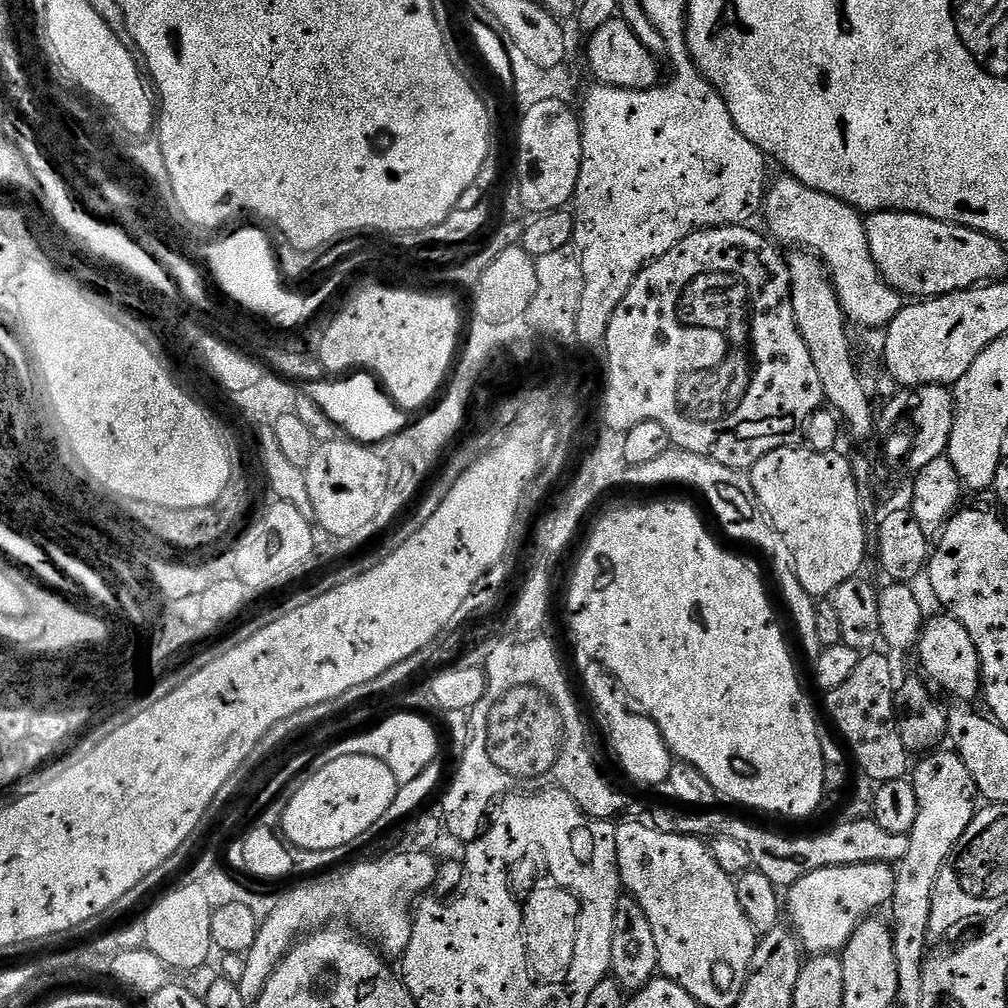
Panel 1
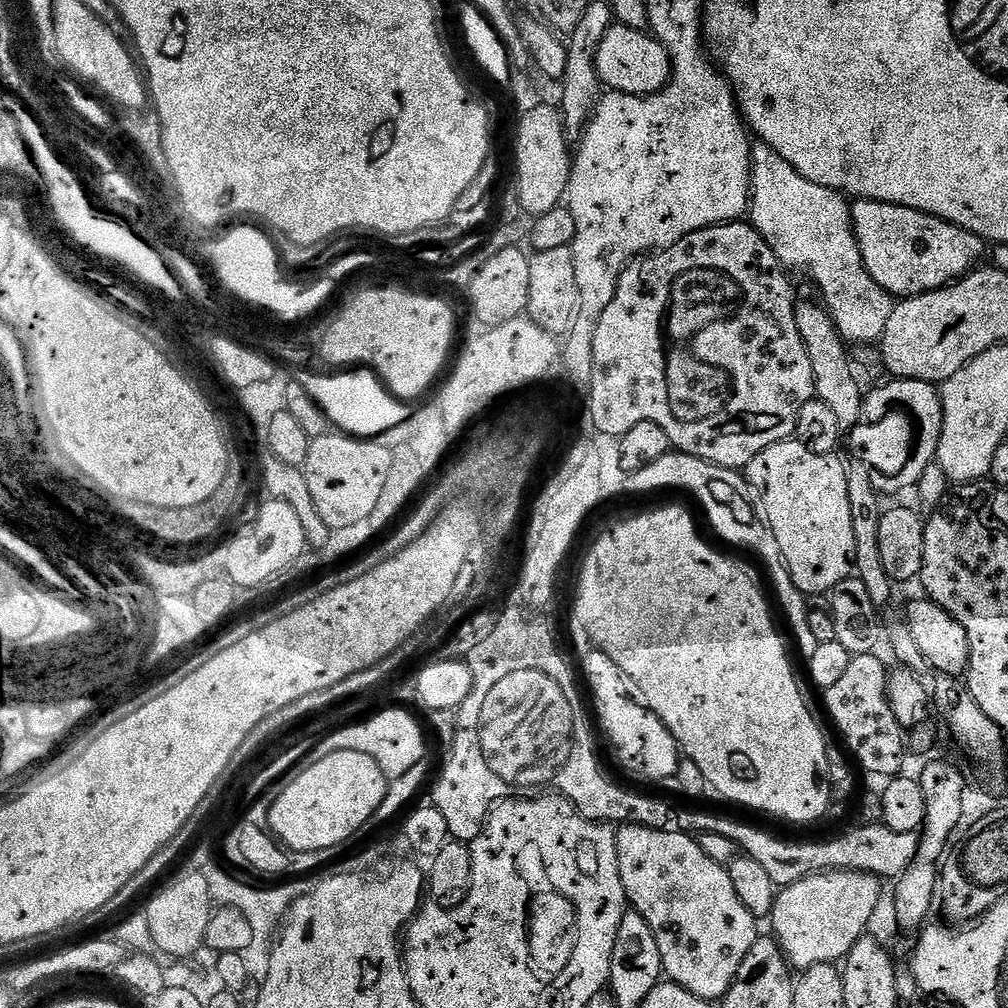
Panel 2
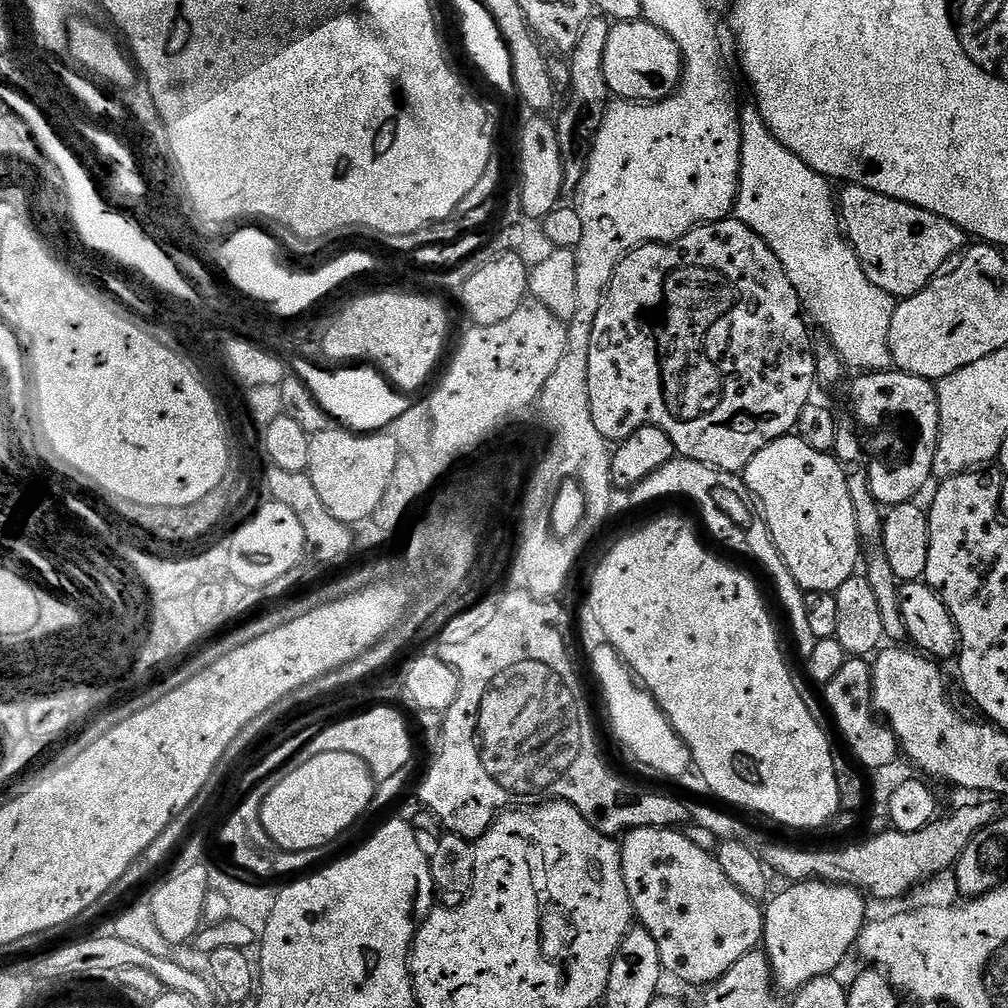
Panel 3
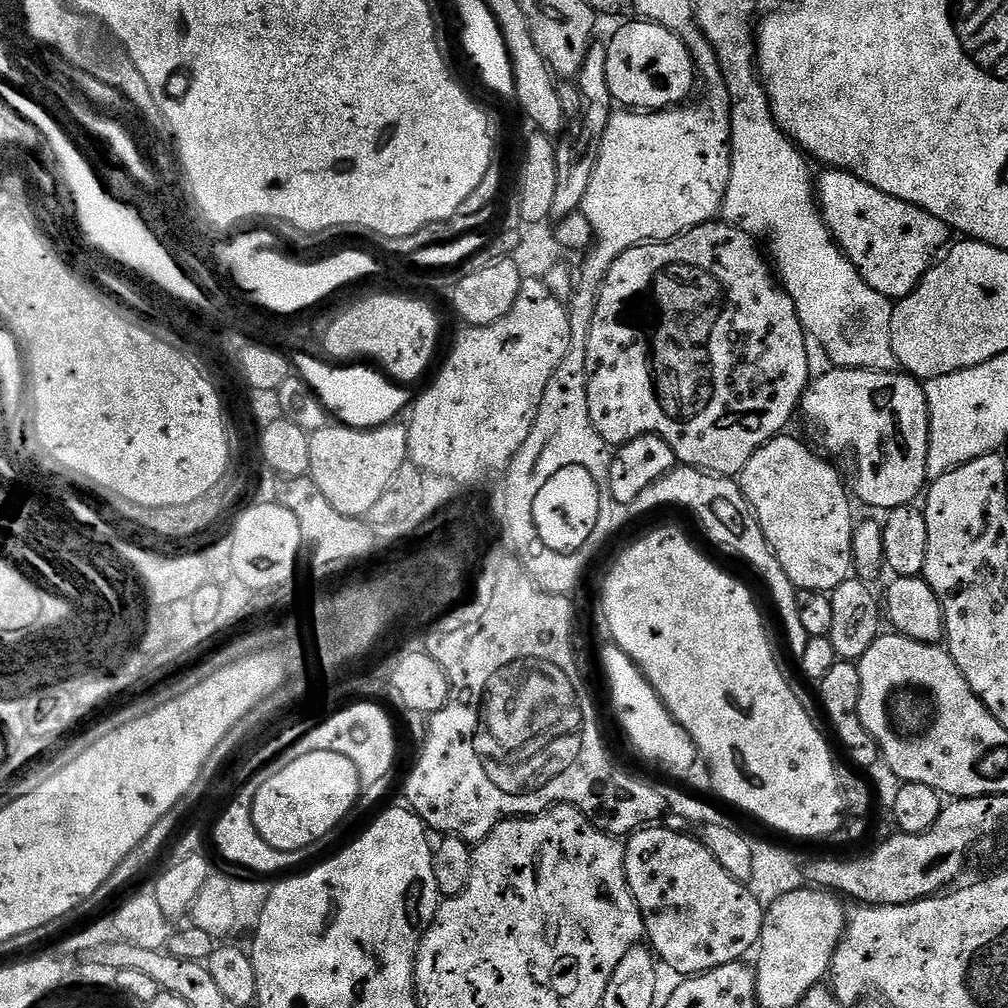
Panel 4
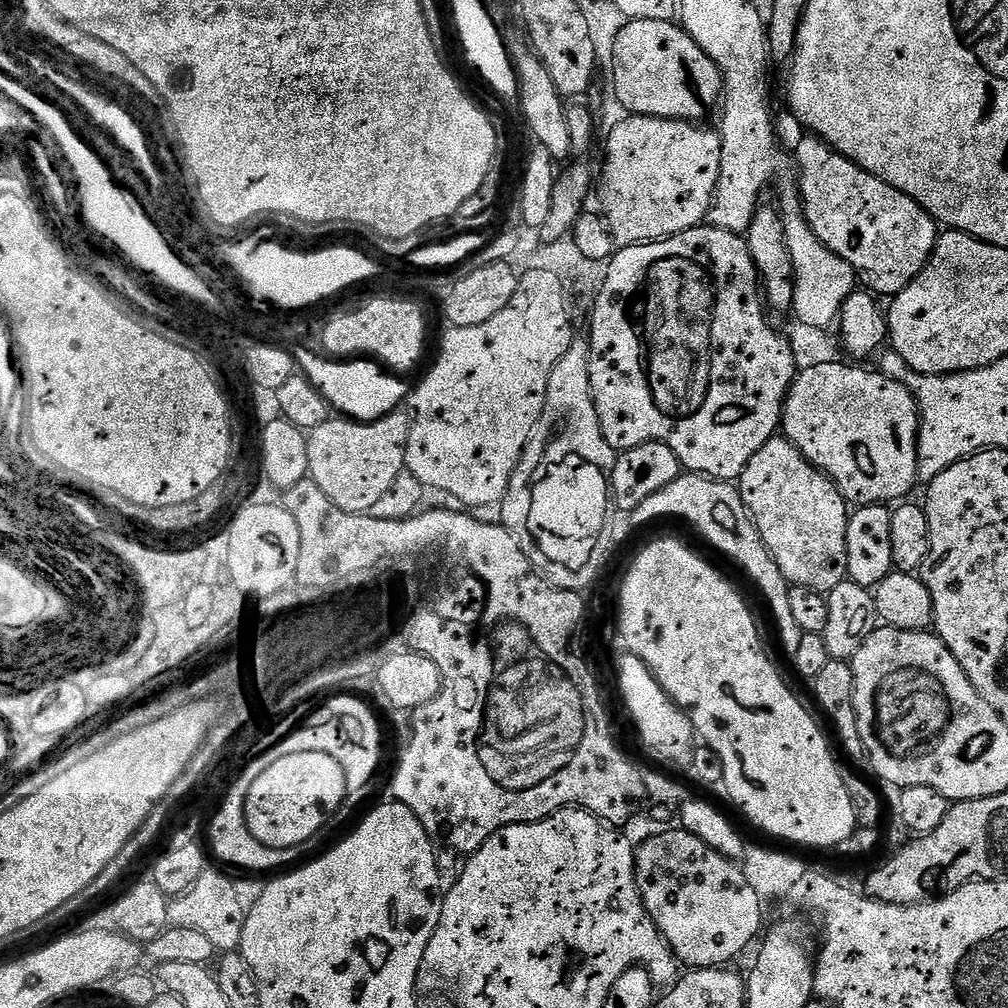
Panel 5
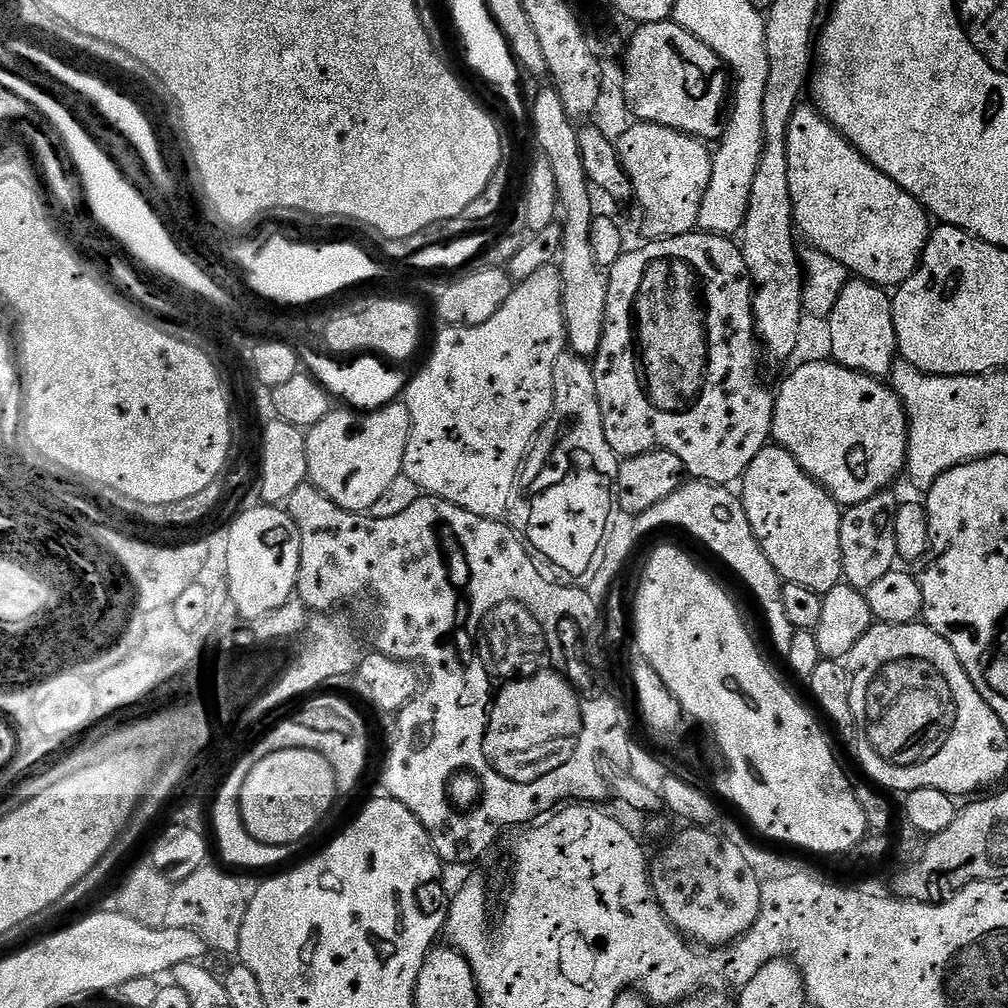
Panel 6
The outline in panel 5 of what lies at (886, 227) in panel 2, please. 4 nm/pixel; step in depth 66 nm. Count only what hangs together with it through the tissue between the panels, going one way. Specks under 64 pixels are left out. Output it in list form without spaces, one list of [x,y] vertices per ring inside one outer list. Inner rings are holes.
[[[811,134],[805,135],[805,140],[796,148],[796,168],[800,171],[798,175],[798,187],[800,190],[800,203],[804,205],[804,217],[810,222],[810,226],[814,230],[814,234],[818,234],[818,238],[830,250],[834,250],[834,254],[838,254],[846,262],[850,262],[850,266],[855,270],[857,277],[861,281],[864,280],[869,289],[877,297],[891,298],[897,296],[902,290],[906,290],[906,286],[910,286],[910,282],[914,282],[914,278],[918,278],[918,274],[926,266],[926,262],[932,257],[932,251],[936,249],[936,241],[938,239],[938,225],[918,202],[914,202],[914,198],[910,198],[906,194],[902,194],[902,190],[894,190],[894,186],[890,186],[886,182],[882,182],[882,178],[874,178],[874,174],[870,174],[866,170],[862,170],[862,166],[858,166],[854,162],[850,162],[841,152],[835,152],[828,144],[818,136]]]

